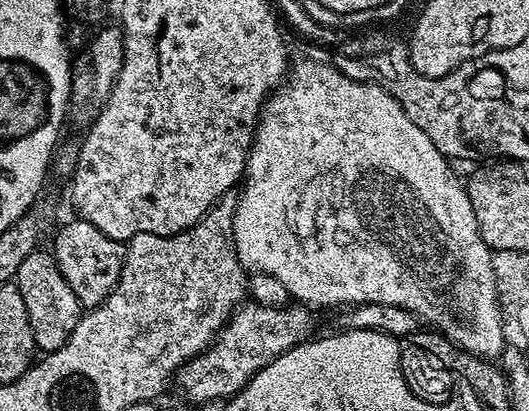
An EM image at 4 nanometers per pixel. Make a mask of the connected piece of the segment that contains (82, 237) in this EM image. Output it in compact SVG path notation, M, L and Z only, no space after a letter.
M73 218L70 224L58 230L51 251L63 278L67 278L67 286L75 290L75 298L81 303L82 309L88 310L100 306L117 285L127 248L122 241L107 238L107 234L91 226L91 222Z

